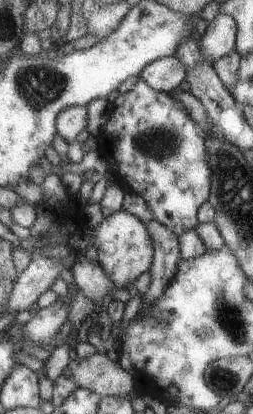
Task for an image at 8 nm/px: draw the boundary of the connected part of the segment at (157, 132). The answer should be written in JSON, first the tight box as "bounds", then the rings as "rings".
{"bounds":[97,79,215,236],"rings":[[[141,79],[132,90],[120,95],[112,103],[110,121],[97,140],[99,151],[111,165],[116,178],[127,190],[146,199],[154,219],[167,225],[179,236],[199,226],[199,211],[212,195],[215,171],[209,161],[209,146],[204,133],[179,98],[173,98],[171,92],[157,90]]]}

